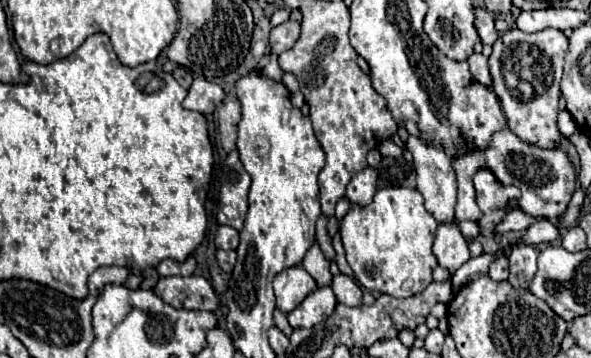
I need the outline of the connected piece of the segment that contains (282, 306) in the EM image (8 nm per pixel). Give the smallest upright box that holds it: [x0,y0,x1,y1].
[272,264,316,314]

